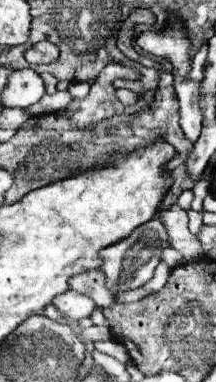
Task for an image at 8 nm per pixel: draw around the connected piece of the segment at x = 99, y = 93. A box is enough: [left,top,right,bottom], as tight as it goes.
[58,64,138,128]

